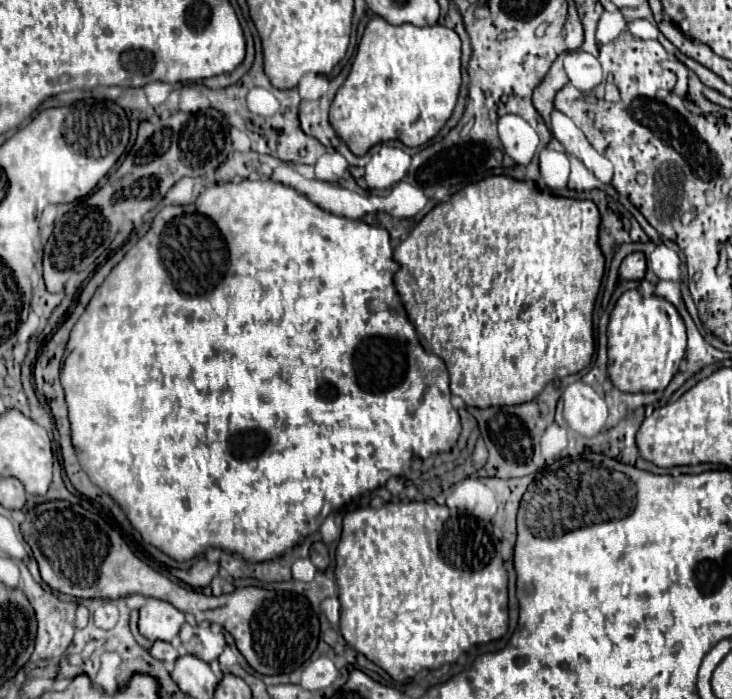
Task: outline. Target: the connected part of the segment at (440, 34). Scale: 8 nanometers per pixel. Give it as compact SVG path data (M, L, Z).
M374 15L368 21L366 31L360 39L350 75L338 89L330 107L330 123L336 135L348 145L348 149L354 155L366 155L370 147L396 139L402 141L406 147L426 145L430 139L438 135L438 131L444 127L444 123L450 119L456 107L462 83L460 57L462 57L460 37L450 27L444 25L416 27L410 23L390 25L382 17Z

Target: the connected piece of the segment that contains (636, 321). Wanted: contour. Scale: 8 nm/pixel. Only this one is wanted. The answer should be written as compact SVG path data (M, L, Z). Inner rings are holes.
M632 289L626 291L614 305L614 311L610 315L608 323L608 375L620 391L626 393L650 393L650 391L662 391L668 387L672 377L678 371L680 361L686 353L686 327L680 319L676 307L656 295L644 297L640 291Z

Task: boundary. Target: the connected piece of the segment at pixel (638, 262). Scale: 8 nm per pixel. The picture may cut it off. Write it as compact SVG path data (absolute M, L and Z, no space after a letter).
M630 253L620 265L620 275L624 279L640 281L640 279L644 279L644 273L646 273L646 257L644 257L644 253Z

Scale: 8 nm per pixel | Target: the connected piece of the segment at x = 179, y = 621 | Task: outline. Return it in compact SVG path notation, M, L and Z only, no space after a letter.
M148 599L140 609L138 629L150 641L172 641L184 623L184 613L168 601Z

